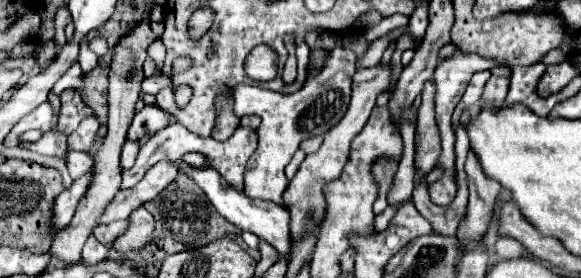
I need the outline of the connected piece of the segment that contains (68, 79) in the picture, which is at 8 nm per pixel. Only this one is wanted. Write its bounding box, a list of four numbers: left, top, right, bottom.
[52,62,83,95]

